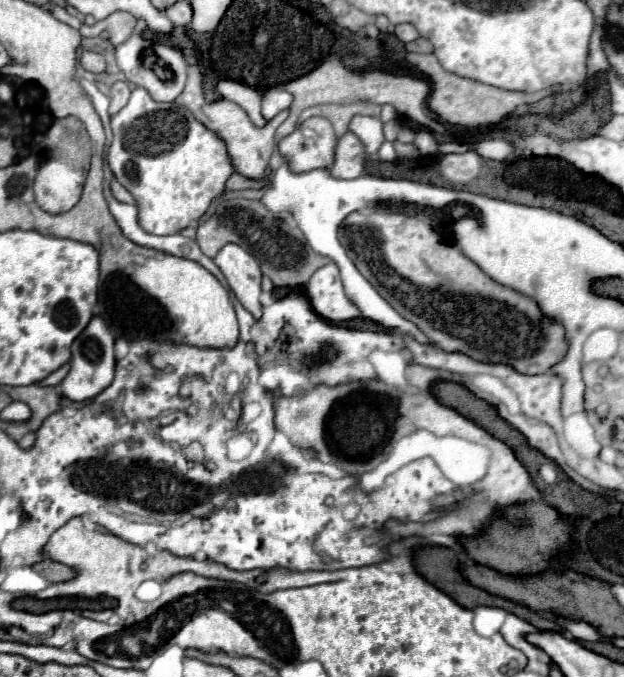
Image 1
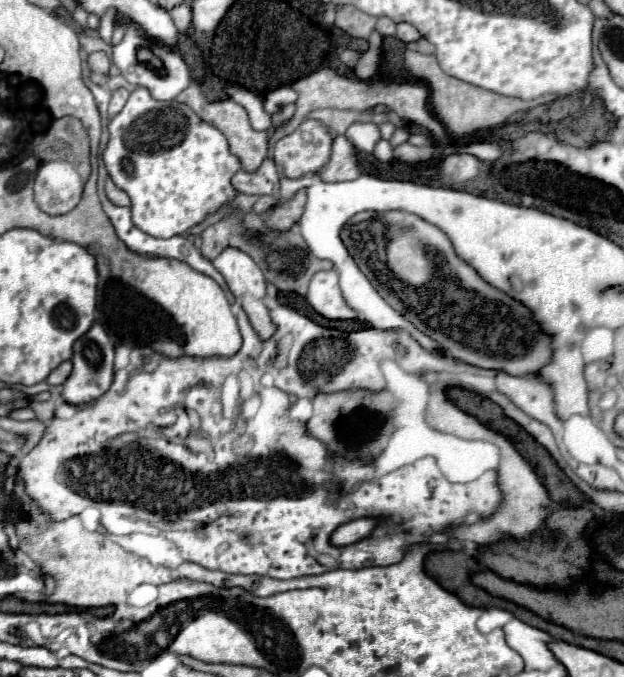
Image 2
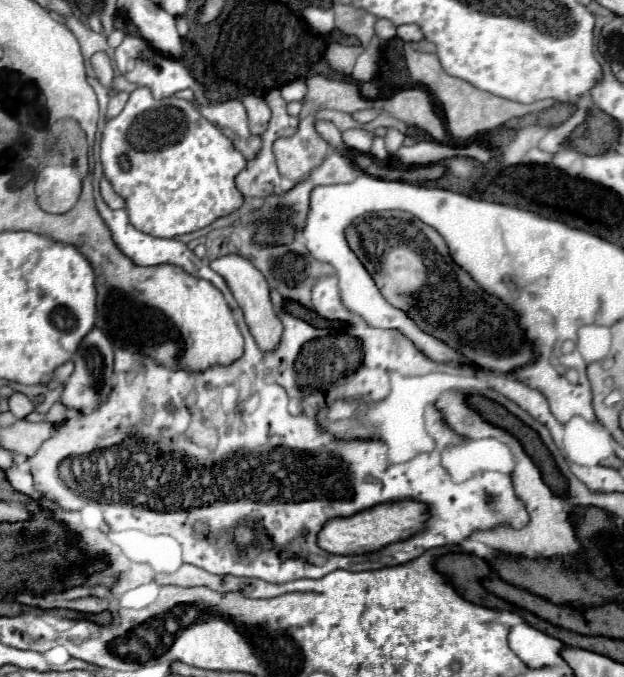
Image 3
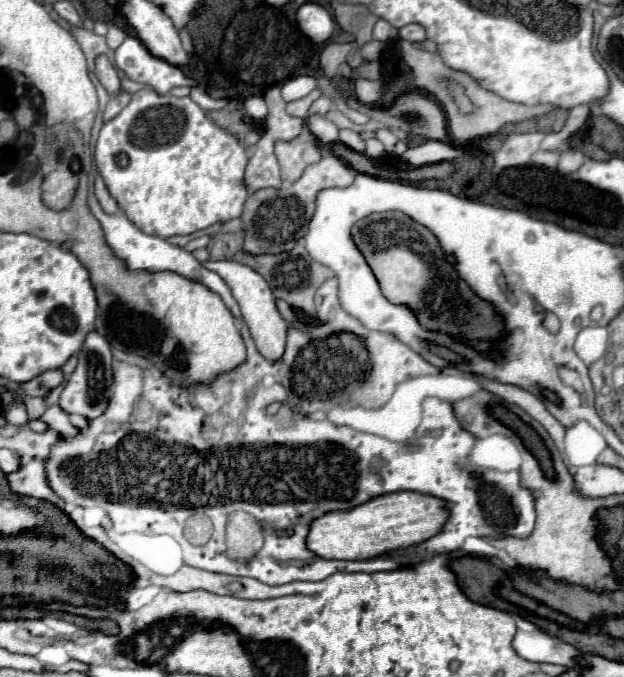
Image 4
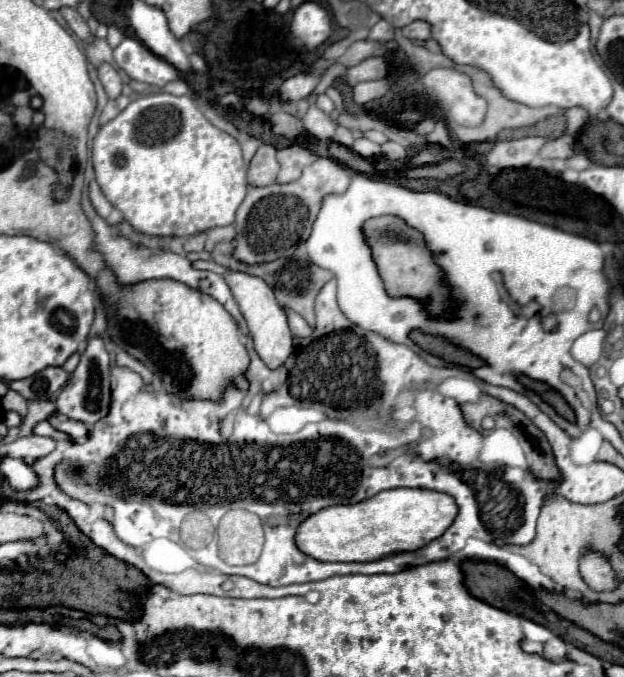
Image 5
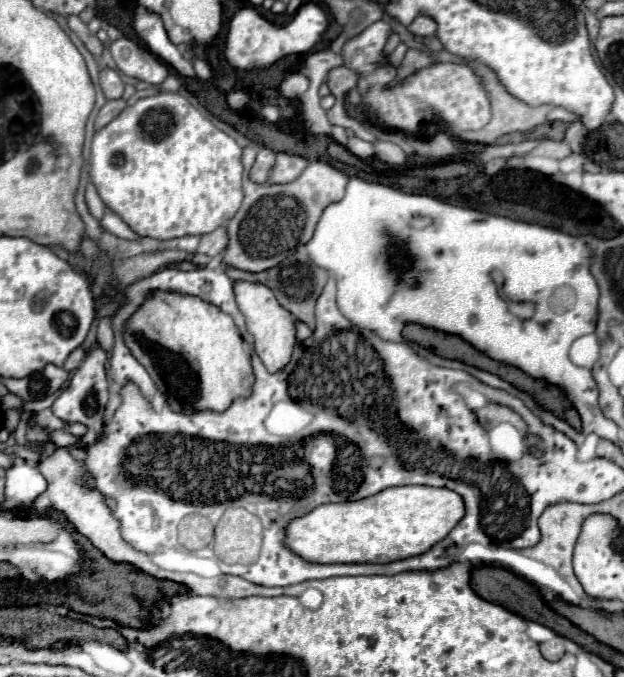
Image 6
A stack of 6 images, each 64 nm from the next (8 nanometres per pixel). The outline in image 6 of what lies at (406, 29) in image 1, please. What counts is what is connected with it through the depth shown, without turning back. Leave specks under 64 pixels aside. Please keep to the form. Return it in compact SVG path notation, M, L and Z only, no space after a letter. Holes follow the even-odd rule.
M420 14L420 16L416 16L416 20L408 26L408 30L410 30L412 34L416 34L416 36L432 36L432 34L436 34L438 24L436 24L430 16Z

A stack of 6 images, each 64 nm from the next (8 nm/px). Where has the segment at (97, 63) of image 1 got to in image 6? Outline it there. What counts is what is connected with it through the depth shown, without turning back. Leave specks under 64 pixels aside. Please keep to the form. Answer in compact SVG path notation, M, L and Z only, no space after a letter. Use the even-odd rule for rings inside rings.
M104 68L100 70L100 88L108 100L116 100L116 98L122 98L124 82L116 70Z

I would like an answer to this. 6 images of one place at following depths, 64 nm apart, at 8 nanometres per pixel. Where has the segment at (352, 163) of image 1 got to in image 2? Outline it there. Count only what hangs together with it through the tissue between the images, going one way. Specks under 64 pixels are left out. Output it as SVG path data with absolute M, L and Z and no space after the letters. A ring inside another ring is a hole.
M336 136L332 142L332 156L328 164L318 172L318 176L324 182L342 182L354 180L360 174L362 172L356 160L356 148L344 136Z

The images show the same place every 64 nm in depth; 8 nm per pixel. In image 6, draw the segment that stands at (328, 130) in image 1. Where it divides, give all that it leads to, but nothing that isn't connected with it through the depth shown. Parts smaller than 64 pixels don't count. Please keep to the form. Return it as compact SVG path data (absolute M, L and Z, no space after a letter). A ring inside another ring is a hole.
M280 152L280 154L276 154L276 164L270 170L266 184L286 184L286 182L292 182L292 180L296 180L302 174L302 170L306 166L308 166L306 158Z

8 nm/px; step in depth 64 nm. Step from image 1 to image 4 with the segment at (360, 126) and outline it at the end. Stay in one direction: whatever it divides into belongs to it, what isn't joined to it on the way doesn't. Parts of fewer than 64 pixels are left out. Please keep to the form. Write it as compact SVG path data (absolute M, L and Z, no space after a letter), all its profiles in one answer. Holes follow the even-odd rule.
M340 130L340 142L346 144L348 148L356 150L356 152L362 152L364 150L364 140L354 130Z

